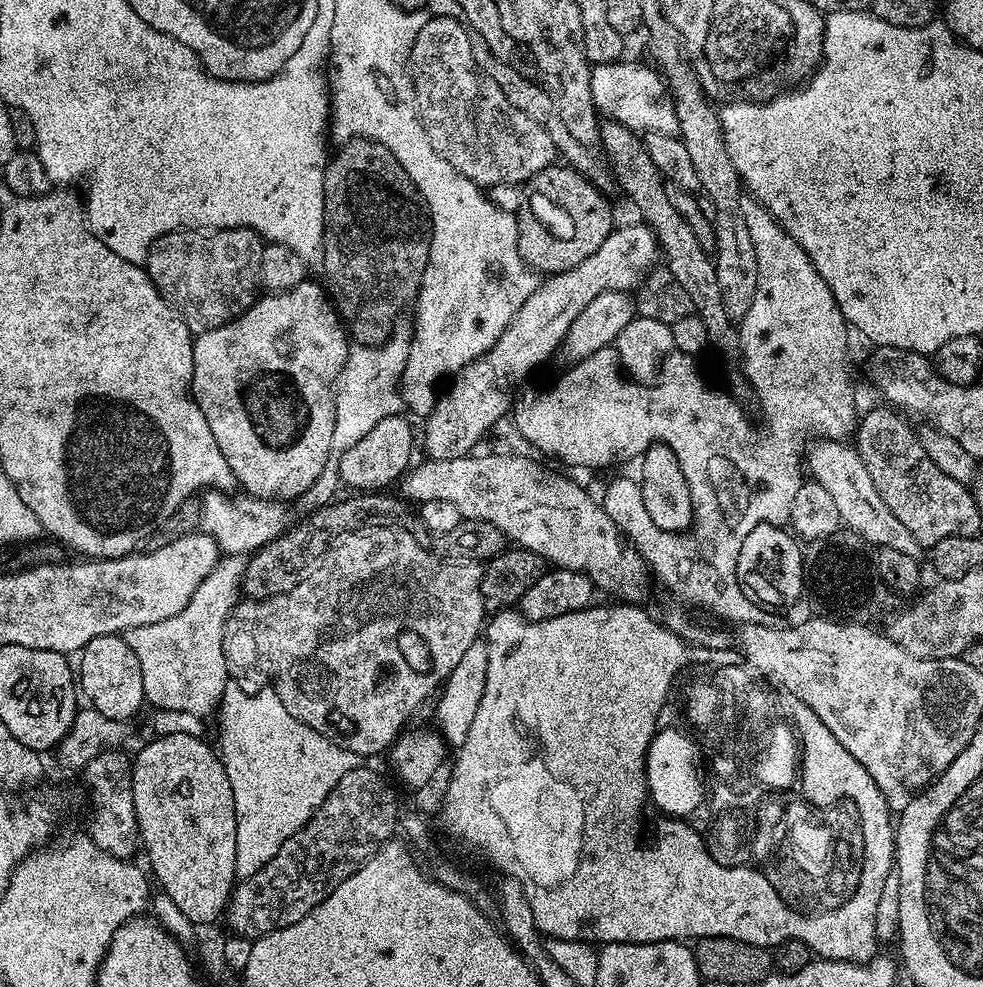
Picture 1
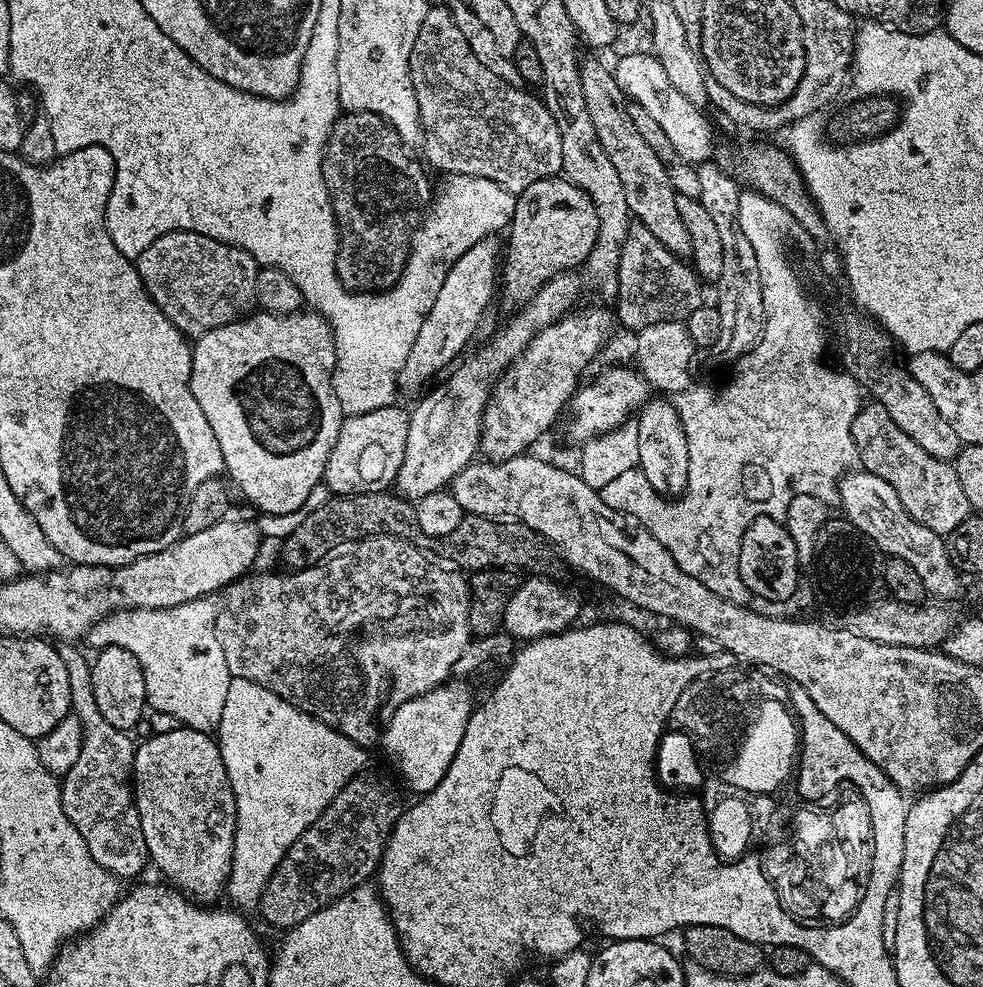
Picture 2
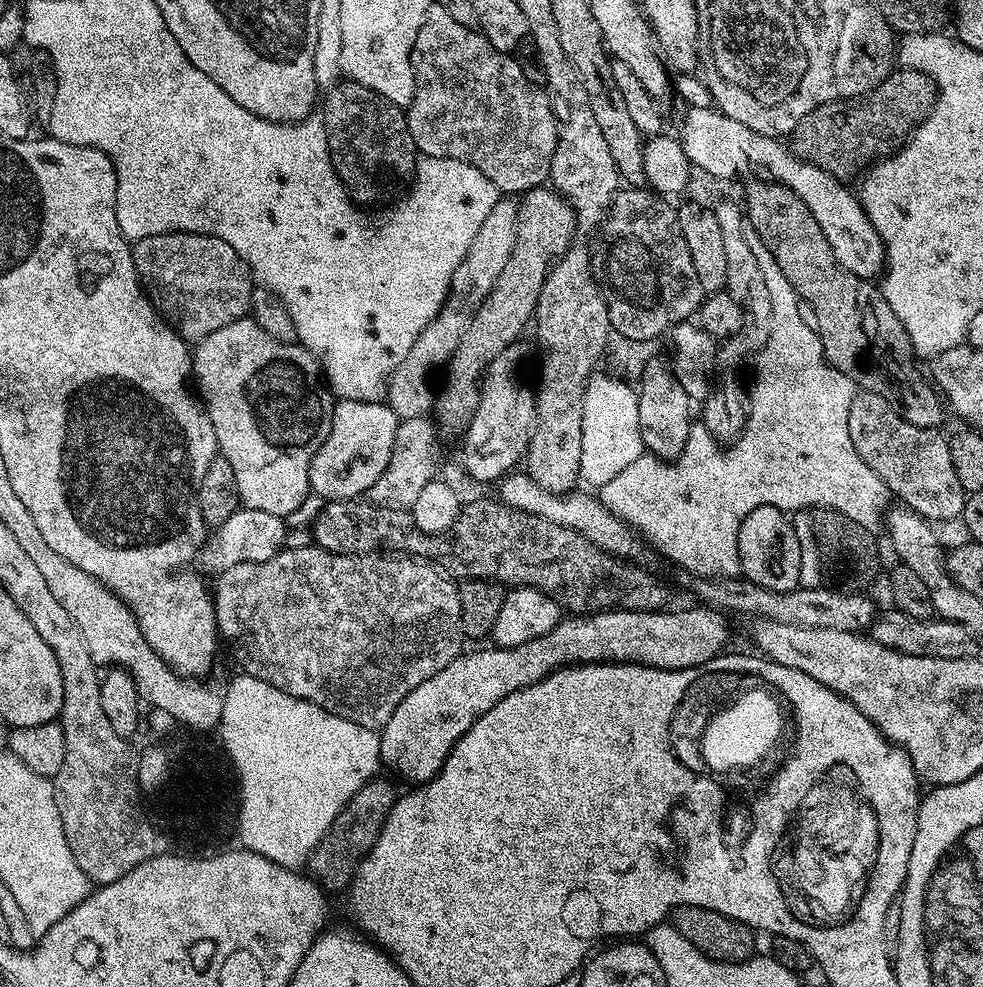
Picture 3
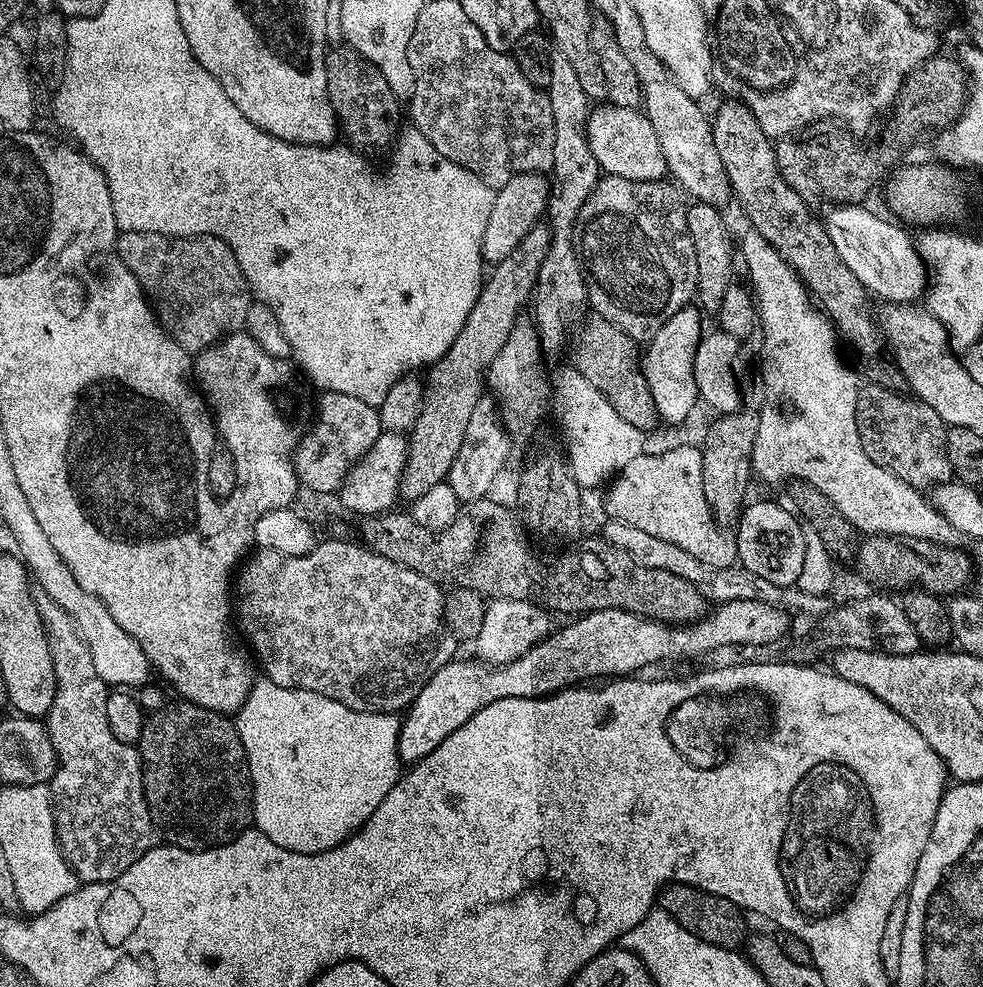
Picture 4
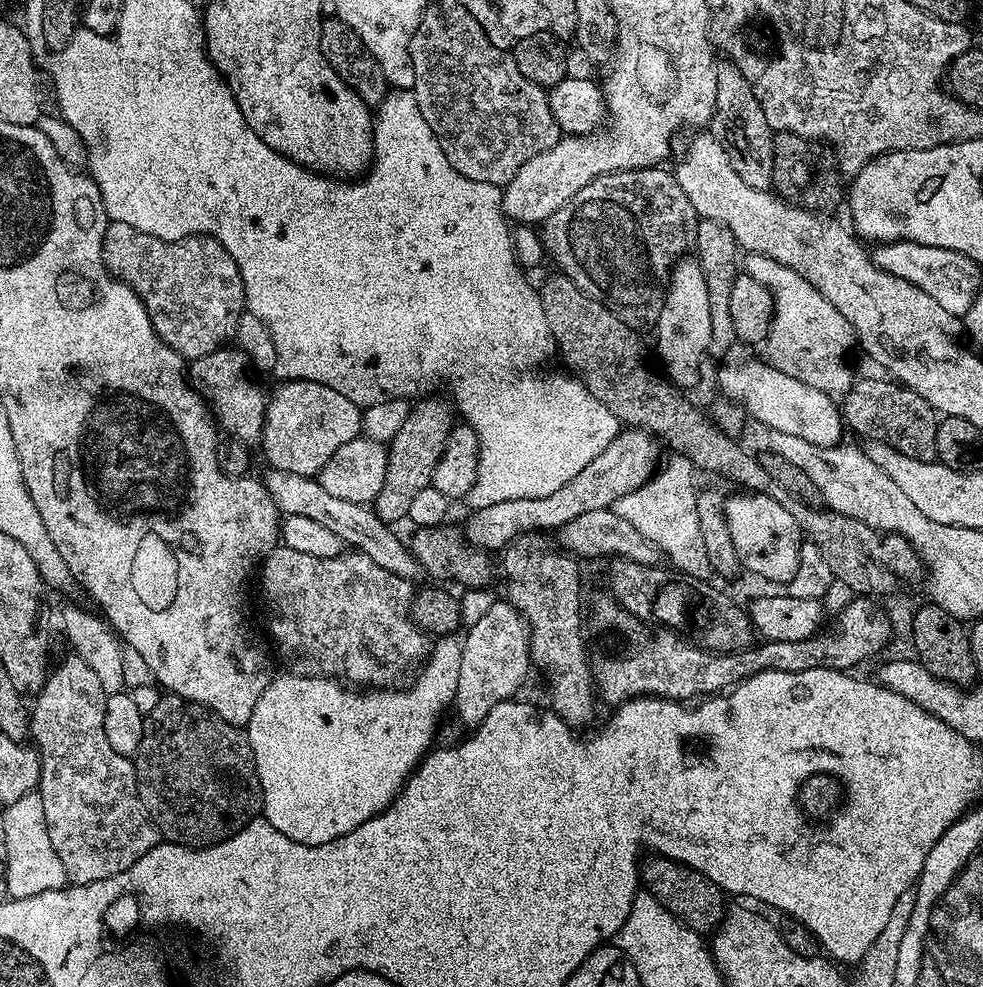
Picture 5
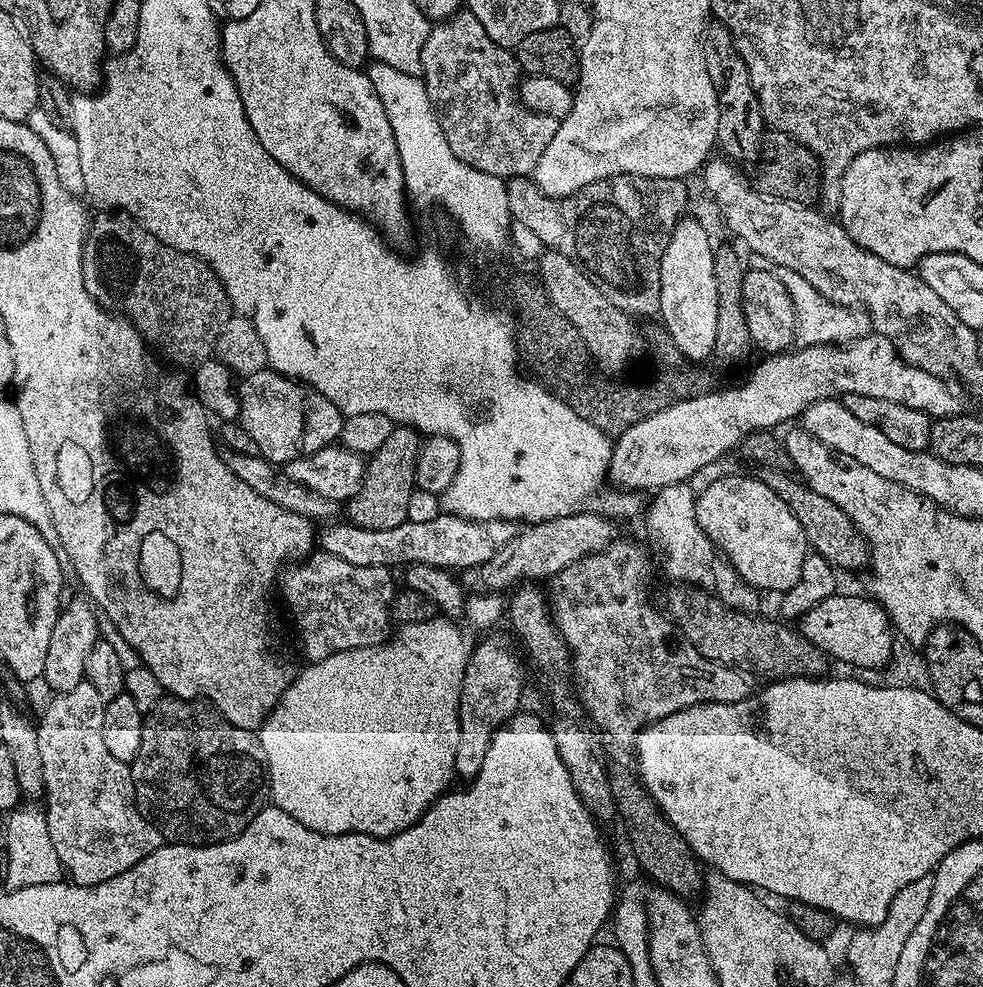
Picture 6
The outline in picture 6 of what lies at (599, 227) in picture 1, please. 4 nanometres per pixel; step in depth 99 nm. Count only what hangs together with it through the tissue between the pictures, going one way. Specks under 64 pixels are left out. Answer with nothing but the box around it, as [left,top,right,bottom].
[346,426,422,530]

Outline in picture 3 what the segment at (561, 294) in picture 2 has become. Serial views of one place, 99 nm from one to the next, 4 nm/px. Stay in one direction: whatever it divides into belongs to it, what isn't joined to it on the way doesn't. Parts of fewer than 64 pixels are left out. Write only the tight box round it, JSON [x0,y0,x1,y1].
[366,416,440,509]

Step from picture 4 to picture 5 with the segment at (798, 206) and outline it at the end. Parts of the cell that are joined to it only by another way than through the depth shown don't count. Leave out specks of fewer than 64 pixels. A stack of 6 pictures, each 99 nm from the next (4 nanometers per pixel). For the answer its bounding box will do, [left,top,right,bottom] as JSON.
[710,59,774,190]

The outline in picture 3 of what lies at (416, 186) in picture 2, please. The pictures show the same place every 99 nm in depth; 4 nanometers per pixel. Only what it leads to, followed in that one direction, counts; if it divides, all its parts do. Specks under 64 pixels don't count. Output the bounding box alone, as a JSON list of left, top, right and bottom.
[322,79,418,206]

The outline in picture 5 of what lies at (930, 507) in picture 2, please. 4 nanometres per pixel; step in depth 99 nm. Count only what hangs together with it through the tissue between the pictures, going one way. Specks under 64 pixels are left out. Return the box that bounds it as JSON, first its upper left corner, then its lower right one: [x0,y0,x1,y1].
[842,379,938,462]

